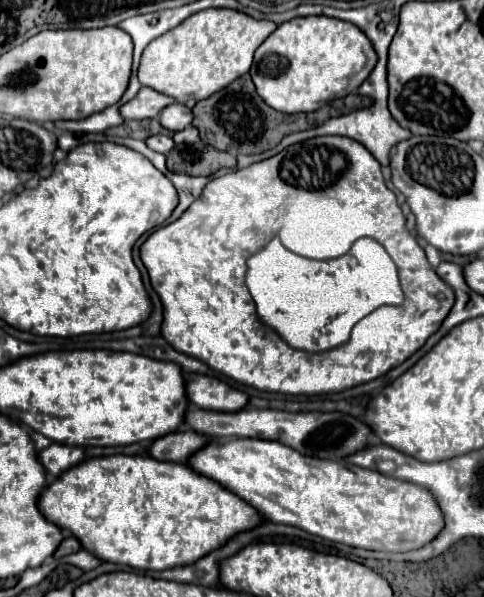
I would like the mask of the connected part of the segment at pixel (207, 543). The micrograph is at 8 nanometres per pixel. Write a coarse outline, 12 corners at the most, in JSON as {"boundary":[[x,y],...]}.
{"boundary":[[88,459],[38,507],[98,559],[194,563],[264,523],[190,467]]}

